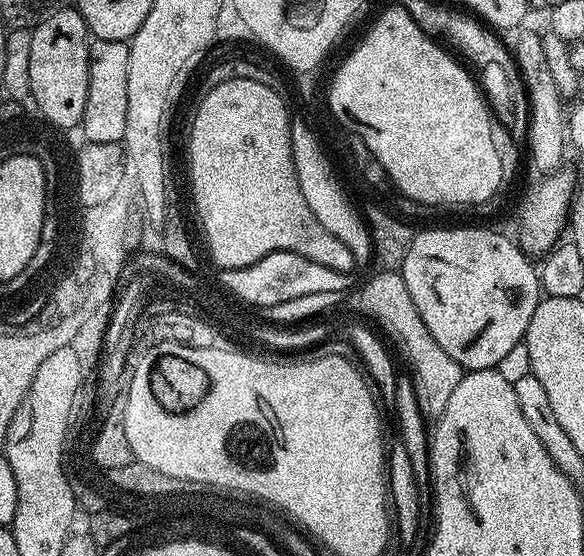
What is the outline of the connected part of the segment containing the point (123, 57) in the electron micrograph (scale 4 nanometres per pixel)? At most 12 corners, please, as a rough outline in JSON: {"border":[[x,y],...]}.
{"border":[[88,41],[80,119],[90,143],[126,134],[129,41]]}

